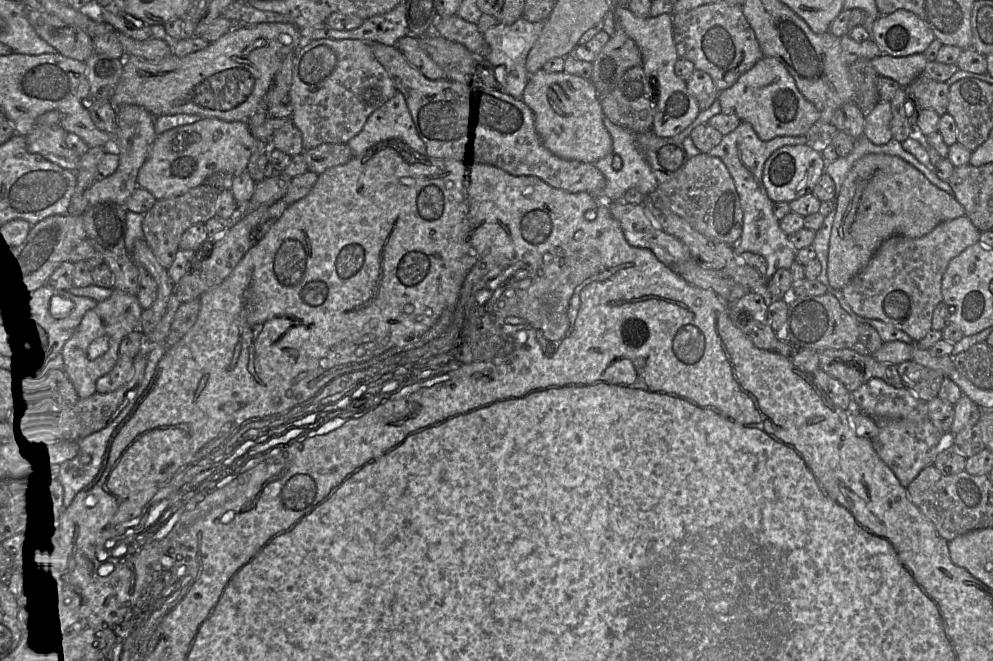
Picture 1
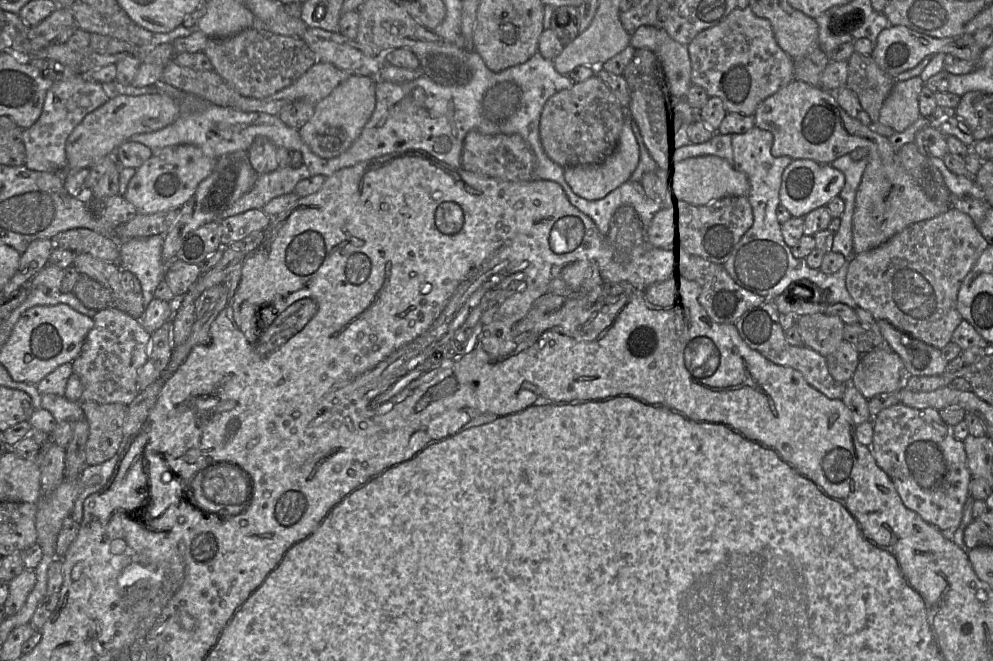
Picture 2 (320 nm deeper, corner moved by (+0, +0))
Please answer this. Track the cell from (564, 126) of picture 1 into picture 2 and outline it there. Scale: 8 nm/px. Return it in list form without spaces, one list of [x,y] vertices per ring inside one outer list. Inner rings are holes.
[[[625,110],[625,121],[623,128],[620,133],[619,141],[617,147],[613,153],[608,156],[602,163],[591,164],[591,165],[577,165],[564,168],[564,177],[566,182],[569,184],[571,189],[580,197],[587,200],[599,200],[608,195],[611,191],[616,189],[618,186],[622,185],[630,179],[631,174],[635,170],[639,160],[639,149],[636,139],[631,130],[631,121],[626,118]]]

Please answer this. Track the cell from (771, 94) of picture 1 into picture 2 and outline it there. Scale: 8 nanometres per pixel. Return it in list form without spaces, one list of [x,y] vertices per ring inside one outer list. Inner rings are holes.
[[[794,79],[775,94],[766,98],[757,107],[753,118],[755,127],[772,133],[771,154],[774,157],[788,156],[793,160],[810,159],[830,164],[835,159],[849,154],[857,148],[867,148],[869,150],[868,163],[856,192],[852,219],[853,252],[856,255],[875,249],[909,225],[934,218],[950,208],[949,205],[937,204],[927,197],[899,163],[898,152],[893,149],[888,138],[877,134],[869,126],[863,125],[859,120],[849,116],[839,106],[835,98],[835,92]]]

